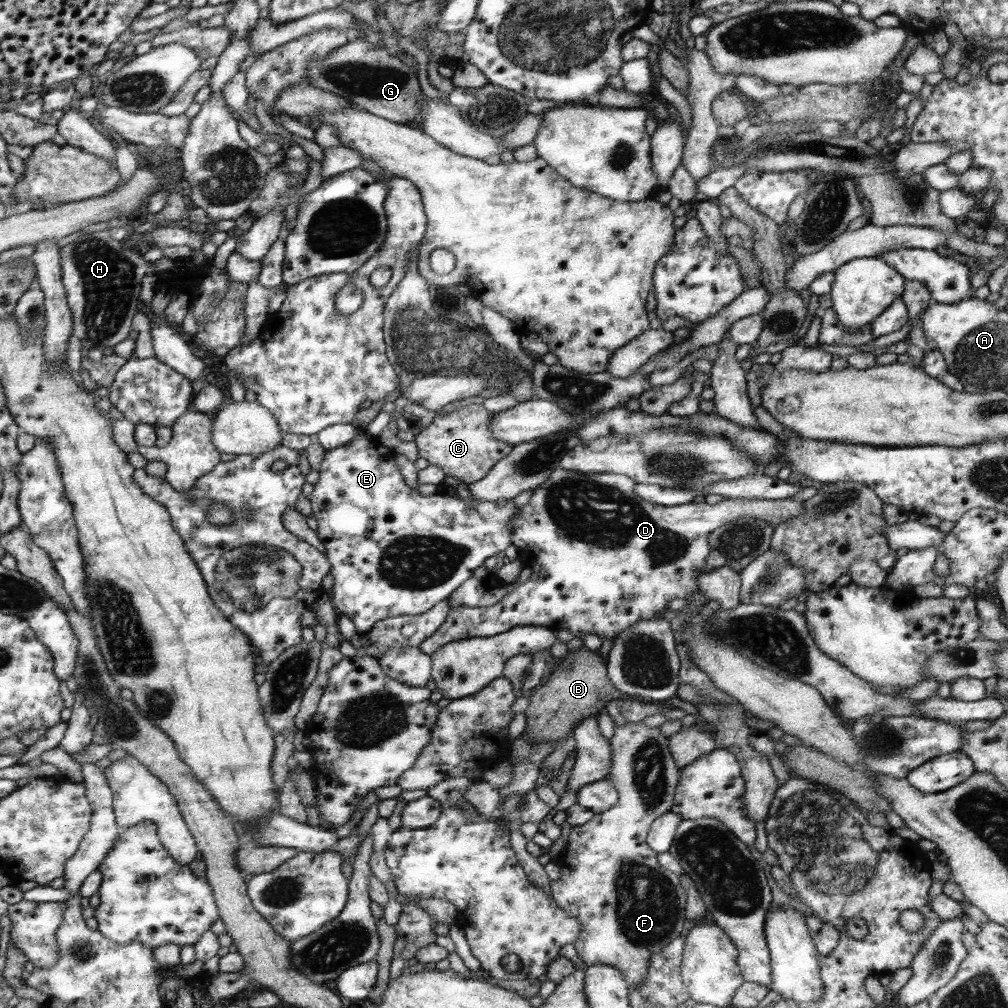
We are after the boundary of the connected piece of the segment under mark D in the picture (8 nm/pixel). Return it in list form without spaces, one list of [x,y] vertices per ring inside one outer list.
[[[555,468],[550,476],[538,487],[533,489],[532,497],[530,501],[523,505],[519,510],[519,515],[513,518],[511,524],[514,526],[514,536],[512,536],[512,545],[519,549],[519,559],[523,562],[523,566],[530,566],[531,574],[527,583],[521,584],[517,589],[512,588],[512,591],[508,595],[504,595],[502,600],[498,601],[498,604],[492,605],[488,608],[475,608],[475,607],[454,607],[450,610],[446,620],[440,625],[440,628],[423,640],[417,647],[428,656],[438,650],[442,645],[452,642],[453,640],[460,640],[470,637],[496,637],[497,634],[507,633],[510,629],[515,626],[545,626],[552,630],[570,630],[579,639],[584,638],[585,634],[596,634],[600,638],[603,636],[609,638],[615,638],[615,636],[637,623],[641,620],[648,619],[662,619],[666,614],[666,607],[668,603],[674,599],[681,598],[686,599],[690,597],[692,593],[698,591],[698,577],[704,573],[704,565],[706,565],[706,557],[710,555],[710,546],[708,544],[708,536],[714,532],[715,529],[721,528],[723,524],[727,522],[734,522],[739,518],[751,518],[763,520],[768,523],[770,527],[776,527],[781,522],[786,522],[791,518],[799,515],[799,512],[803,512],[802,501],[794,501],[790,499],[780,500],[748,500],[748,499],[722,499],[719,503],[708,504],[704,501],[700,503],[688,503],[681,504],[678,506],[662,506],[659,504],[652,504],[641,499],[640,495],[635,491],[637,482],[631,479],[629,476],[614,474],[614,473],[592,473],[584,474],[578,471],[566,470],[565,468]]]

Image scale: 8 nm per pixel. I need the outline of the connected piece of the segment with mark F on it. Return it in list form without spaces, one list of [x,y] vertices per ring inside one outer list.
[[[643,721],[620,725],[615,727],[614,735],[609,739],[609,741],[612,754],[609,769],[605,778],[614,785],[614,788],[617,788],[617,791],[619,792],[618,802],[613,808],[602,813],[596,813],[592,820],[586,822],[586,824],[571,826],[565,851],[563,851],[558,858],[554,859],[555,863],[561,868],[561,875],[558,880],[550,881],[551,897],[556,901],[556,904],[558,904],[560,908],[563,908],[567,913],[574,915],[580,921],[581,931],[579,932],[574,946],[584,966],[607,964],[619,968],[623,972],[629,988],[634,987],[637,989],[645,979],[650,957],[652,957],[653,954],[660,952],[671,940],[680,937],[682,932],[686,932],[686,928],[684,928],[684,922],[687,921],[685,913],[687,901],[686,891],[681,885],[678,874],[662,867],[657,861],[657,852],[652,850],[650,845],[646,843],[648,831],[654,820],[664,815],[666,812],[669,812],[672,807],[673,798],[676,794],[677,784],[681,775],[681,769],[675,763],[675,758],[672,756],[672,753],[668,748],[669,737],[662,734],[660,727],[651,728],[644,724]]]

